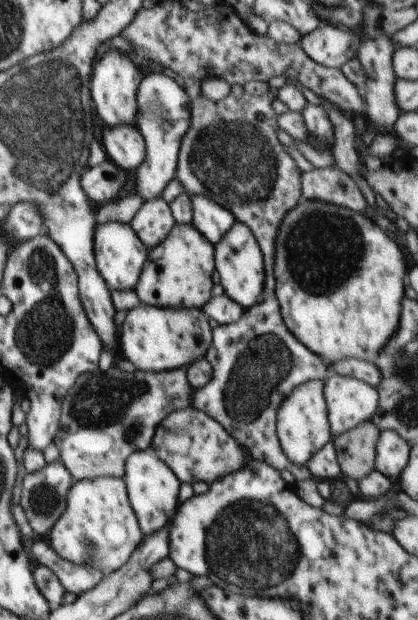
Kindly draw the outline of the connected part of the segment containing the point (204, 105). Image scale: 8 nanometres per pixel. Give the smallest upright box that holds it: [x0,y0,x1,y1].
[176,91,302,304]

